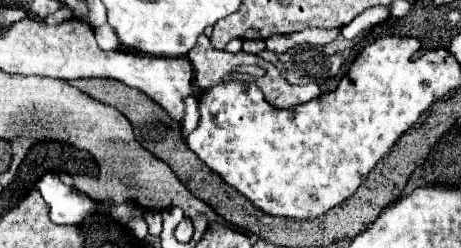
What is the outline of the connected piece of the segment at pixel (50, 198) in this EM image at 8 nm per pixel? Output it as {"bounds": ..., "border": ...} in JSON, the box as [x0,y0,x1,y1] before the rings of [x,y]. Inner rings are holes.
{"bounds":[38,173,96,225],"border":[[[46,173],[40,179],[38,189],[44,201],[50,205],[50,215],[60,225],[80,225],[96,211],[96,201],[76,191],[74,187],[64,185],[58,175]]]}

